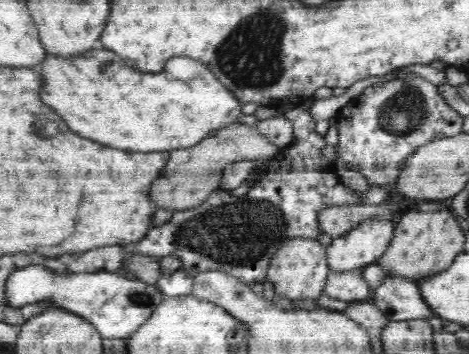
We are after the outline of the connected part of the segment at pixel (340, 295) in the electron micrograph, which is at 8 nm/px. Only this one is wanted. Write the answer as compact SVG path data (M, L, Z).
M361 269L349 270L349 272L334 272L328 274L323 294L337 300L353 302L367 301L371 296L371 286L363 279Z

